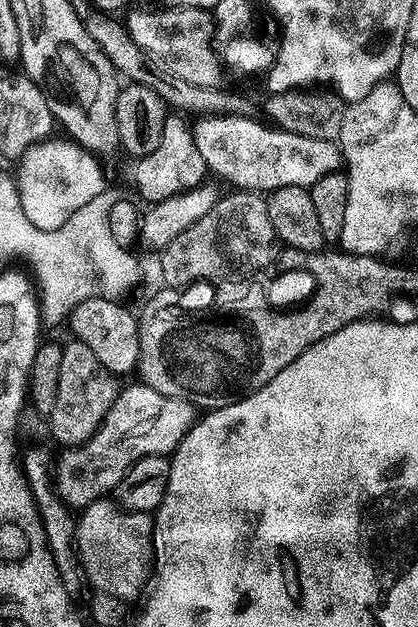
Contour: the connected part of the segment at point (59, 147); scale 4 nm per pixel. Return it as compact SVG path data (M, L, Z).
M47 138L40 141L39 144L32 145L16 164L18 165L16 183L20 194L20 206L24 210L24 214L28 214L28 222L32 222L38 228L48 230L56 230L60 226L64 226L64 222L68 222L68 218L72 218L72 214L76 214L76 210L80 210L80 206L88 206L88 202L92 202L92 198L96 198L96 194L107 191L108 188L106 176L102 173L101 166L98 165L99 157L95 153L90 152L87 148L82 148L70 138L54 139Z

